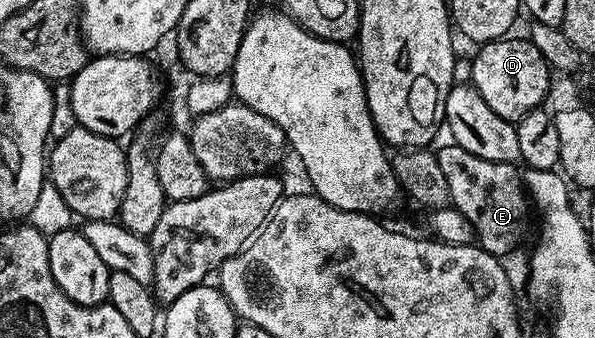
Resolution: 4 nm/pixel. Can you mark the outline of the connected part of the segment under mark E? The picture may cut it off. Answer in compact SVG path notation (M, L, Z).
M454 145L438 148L441 173L445 173L445 182L449 184L450 206L456 207L469 221L469 225L475 231L475 239L478 246L490 253L506 257L515 246L523 239L527 231L527 207L529 211L529 196L525 190L523 176L520 168L515 168L514 162L485 161L485 157L477 157L465 149Z

